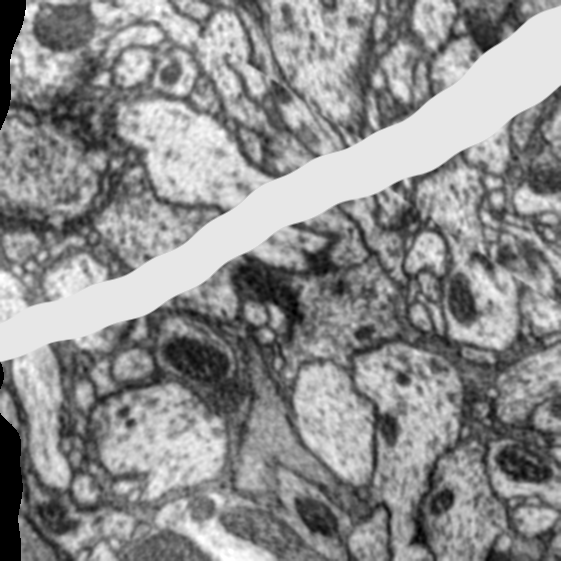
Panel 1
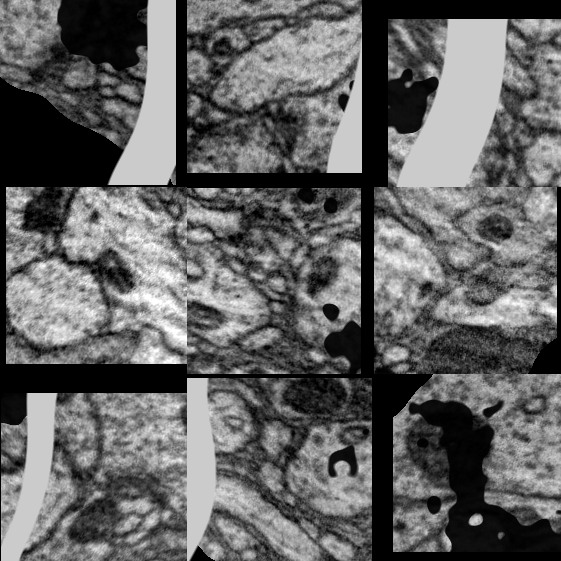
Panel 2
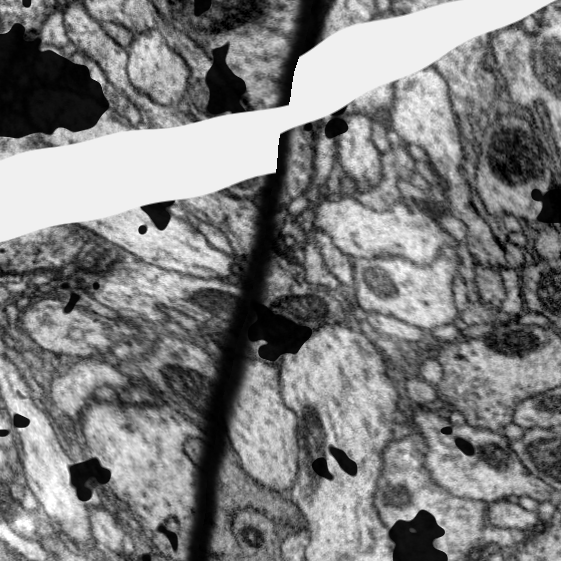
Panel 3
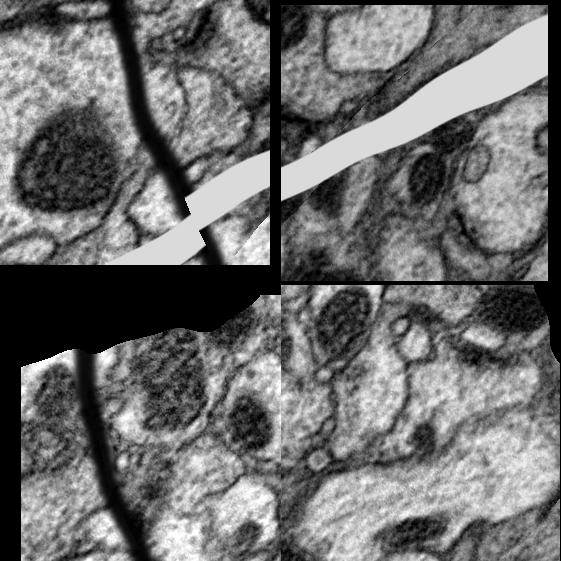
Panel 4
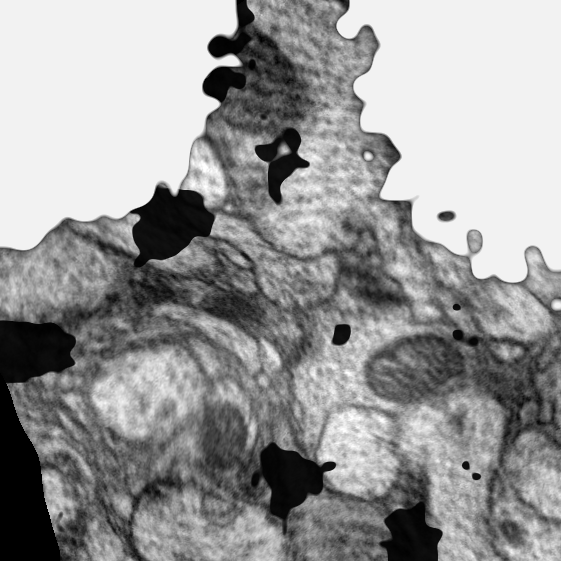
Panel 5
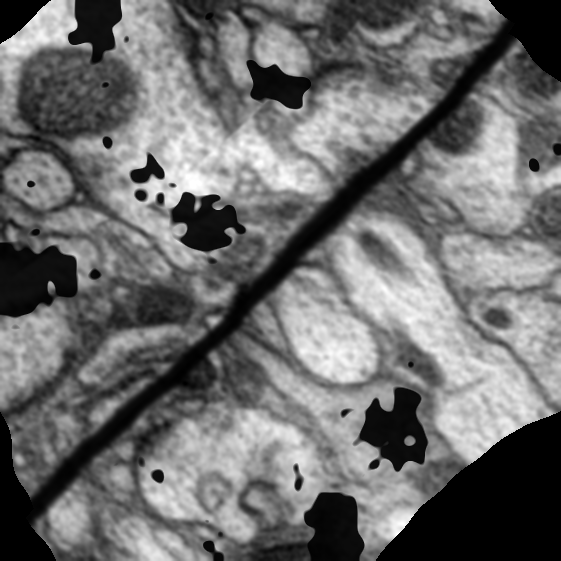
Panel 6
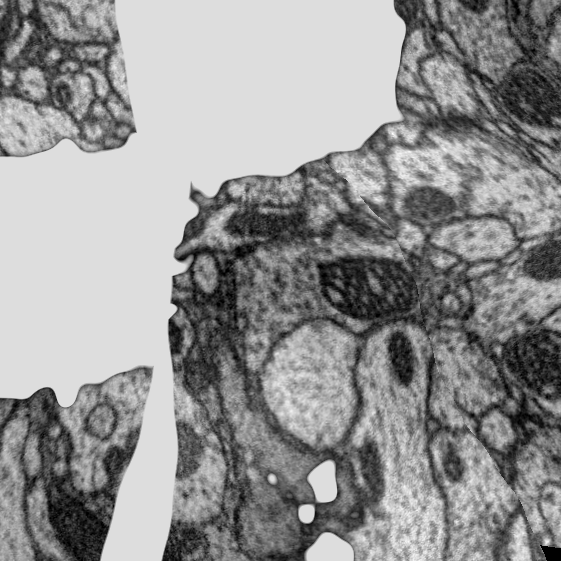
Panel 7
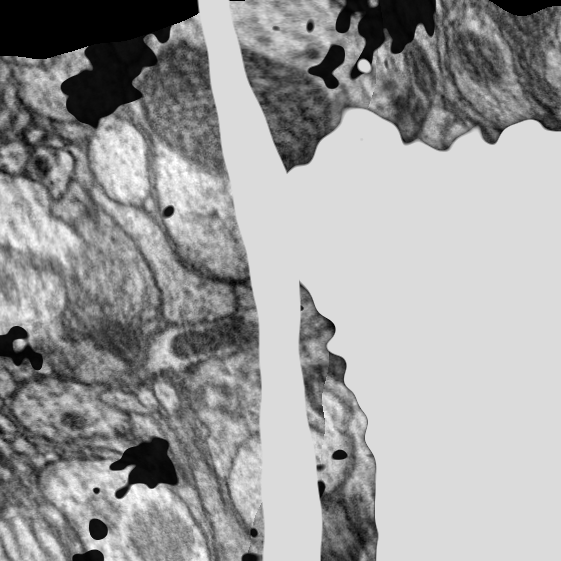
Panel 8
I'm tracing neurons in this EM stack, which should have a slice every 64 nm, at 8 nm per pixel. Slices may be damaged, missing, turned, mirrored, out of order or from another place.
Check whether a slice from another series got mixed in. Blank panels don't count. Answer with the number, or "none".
none

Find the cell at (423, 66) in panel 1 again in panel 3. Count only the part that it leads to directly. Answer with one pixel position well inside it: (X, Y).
(379, 137)

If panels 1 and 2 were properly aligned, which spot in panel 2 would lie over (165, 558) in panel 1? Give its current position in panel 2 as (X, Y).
(459, 349)

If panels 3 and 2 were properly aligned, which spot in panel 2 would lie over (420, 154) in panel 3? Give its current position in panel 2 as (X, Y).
(558, 42)

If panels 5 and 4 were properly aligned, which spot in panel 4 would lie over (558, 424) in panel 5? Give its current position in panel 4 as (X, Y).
(319, 424)

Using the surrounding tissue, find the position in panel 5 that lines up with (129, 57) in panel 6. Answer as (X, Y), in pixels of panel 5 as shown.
(321, 84)

